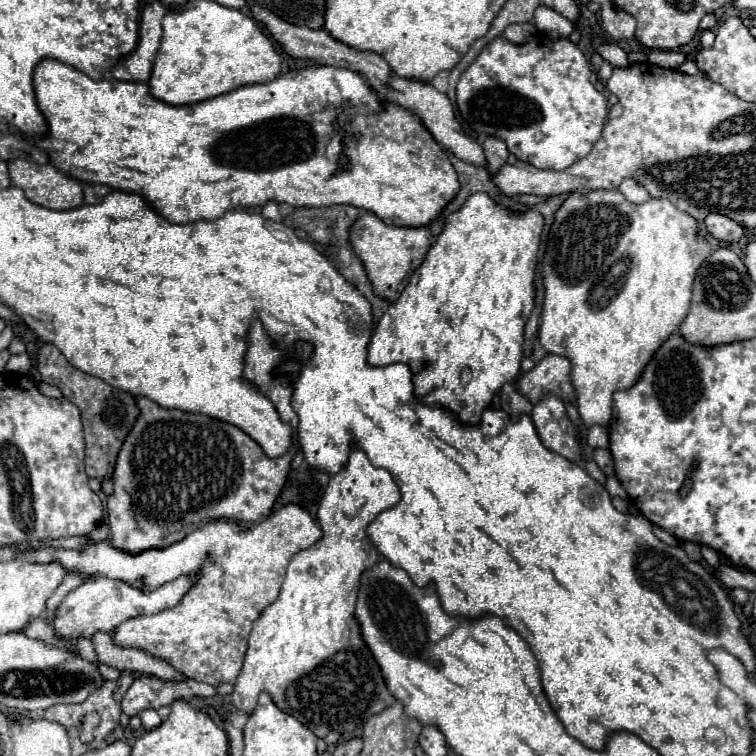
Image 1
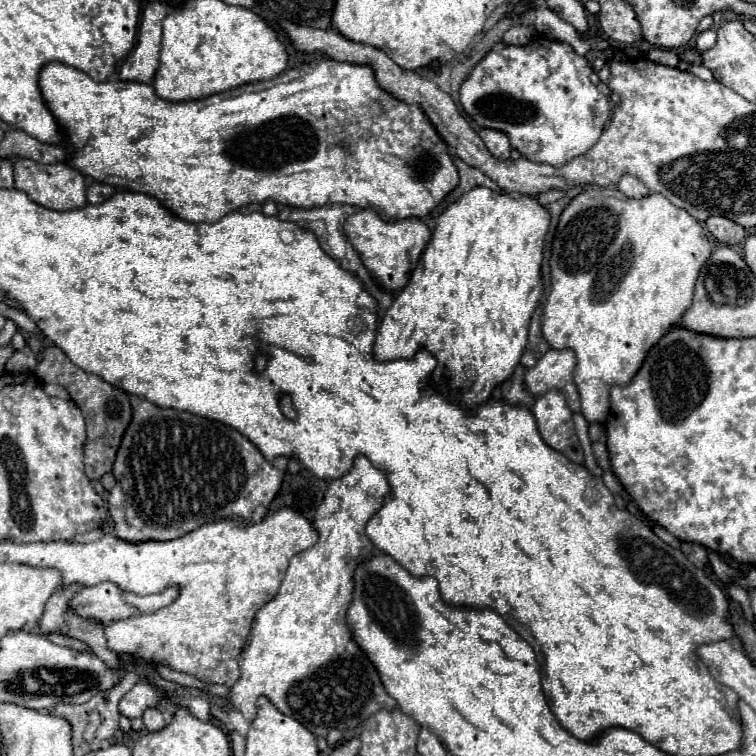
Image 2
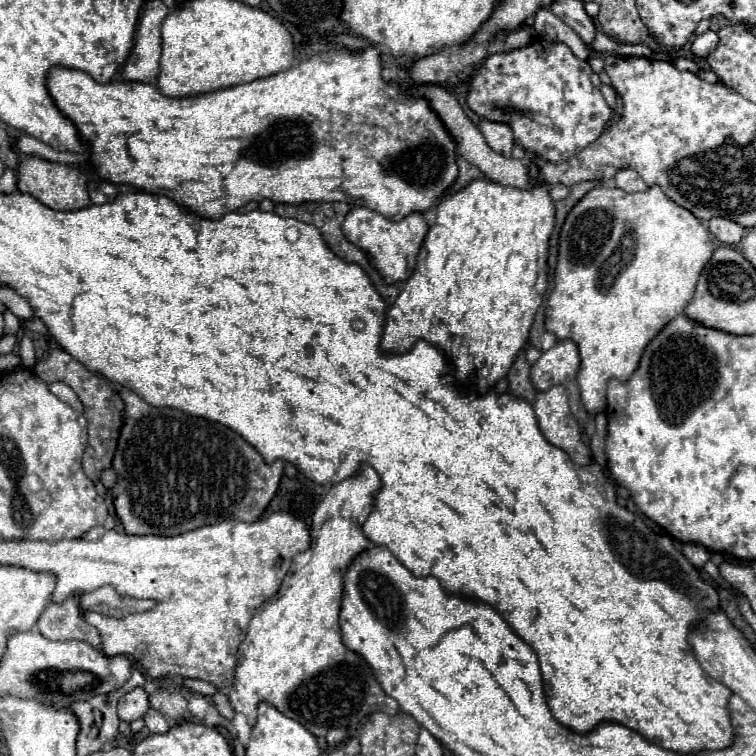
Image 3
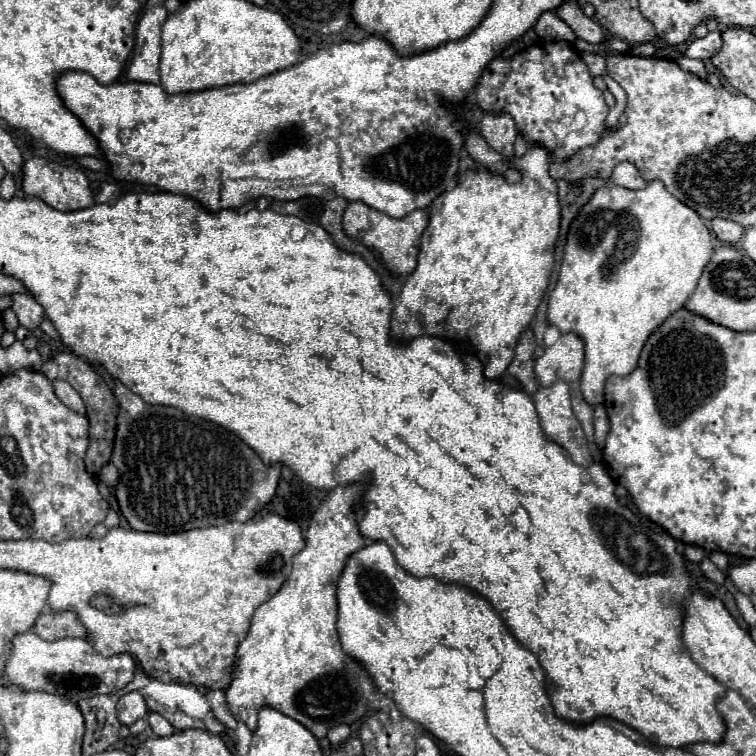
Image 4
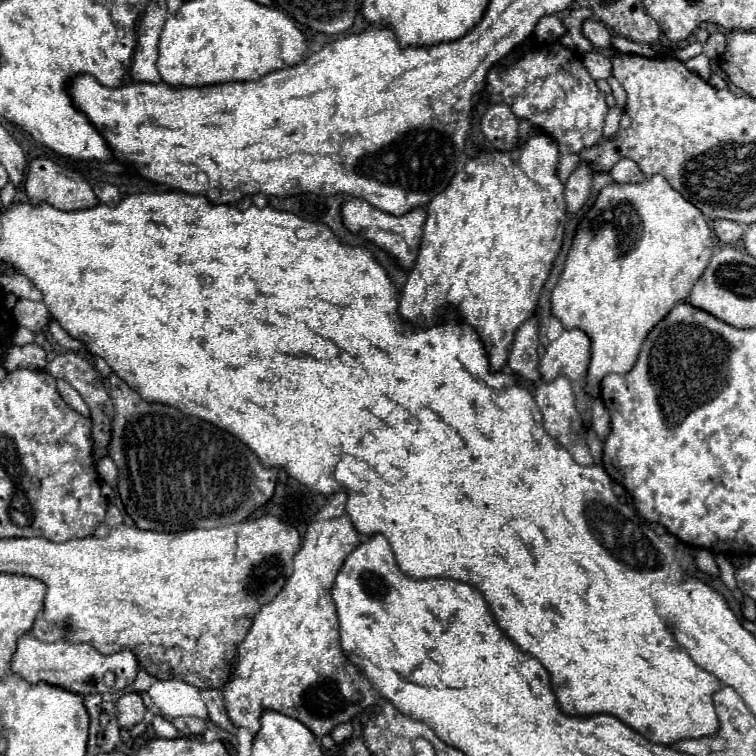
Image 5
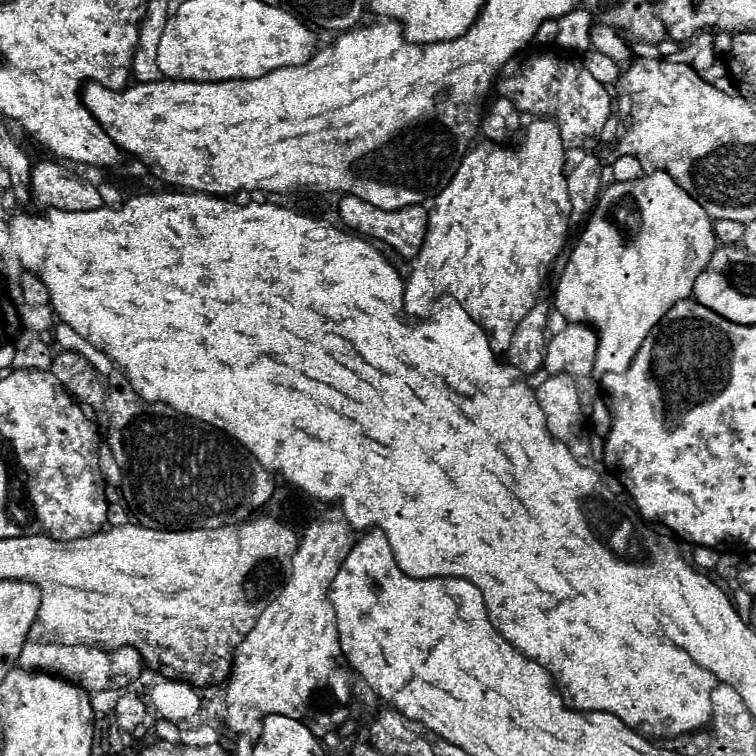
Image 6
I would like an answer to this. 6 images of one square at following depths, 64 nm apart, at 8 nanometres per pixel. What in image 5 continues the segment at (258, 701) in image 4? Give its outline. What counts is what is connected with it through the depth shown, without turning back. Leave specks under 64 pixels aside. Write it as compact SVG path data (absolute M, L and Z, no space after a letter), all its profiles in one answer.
M346 492L332 494L324 508L308 524L302 548L294 556L292 576L286 580L282 592L272 602L260 608L244 642L238 646L238 664L224 688L224 708L236 726L242 726L252 734L260 730L260 714L270 708L300 720L318 738L322 738L330 734L334 726L350 722L366 706L374 704L374 696L370 686L366 684L364 674L344 656L340 648L338 616L336 604L332 600L332 584L336 582L340 564L344 564L346 556L362 542L362 536L358 534L352 518L346 512L346 500Z

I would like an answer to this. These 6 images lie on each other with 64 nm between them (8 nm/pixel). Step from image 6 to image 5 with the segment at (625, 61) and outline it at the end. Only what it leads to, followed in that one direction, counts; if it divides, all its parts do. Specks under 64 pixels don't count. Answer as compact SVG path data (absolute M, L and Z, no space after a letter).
M588 18L588 24L584 24L584 36L588 36L596 48L610 48L610 30L600 20Z

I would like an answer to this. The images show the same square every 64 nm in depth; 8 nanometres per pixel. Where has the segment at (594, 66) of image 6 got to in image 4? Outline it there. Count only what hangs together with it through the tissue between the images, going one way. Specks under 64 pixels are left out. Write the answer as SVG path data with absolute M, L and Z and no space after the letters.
M584 52L582 60L586 62L586 66L588 66L588 70L590 70L592 76L604 76L606 74L606 60L604 60L604 56Z

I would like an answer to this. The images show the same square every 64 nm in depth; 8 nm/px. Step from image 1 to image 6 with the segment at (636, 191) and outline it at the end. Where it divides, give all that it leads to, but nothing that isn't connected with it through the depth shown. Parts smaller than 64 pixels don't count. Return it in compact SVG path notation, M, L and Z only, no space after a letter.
M620 156L614 162L614 176L616 180L636 180L636 178L642 178L644 172L632 156Z

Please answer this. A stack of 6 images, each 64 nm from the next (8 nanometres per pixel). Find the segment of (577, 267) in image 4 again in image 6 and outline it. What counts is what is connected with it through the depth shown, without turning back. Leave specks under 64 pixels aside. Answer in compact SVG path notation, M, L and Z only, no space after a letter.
M656 170L640 180L616 182L600 198L598 208L578 238L578 244L554 290L554 306L568 322L588 322L600 336L592 376L596 382L604 372L624 372L630 368L644 336L678 302L690 298L694 280L712 258L716 237L704 210L694 202L668 172Z

